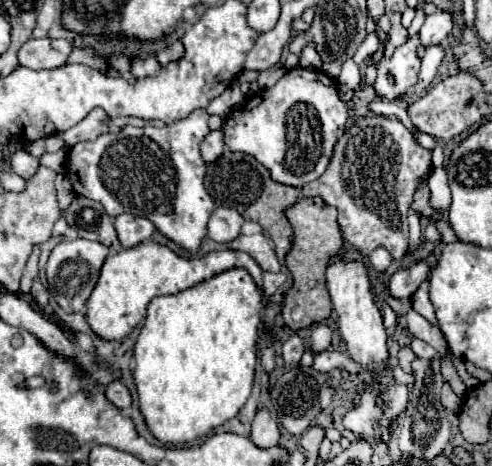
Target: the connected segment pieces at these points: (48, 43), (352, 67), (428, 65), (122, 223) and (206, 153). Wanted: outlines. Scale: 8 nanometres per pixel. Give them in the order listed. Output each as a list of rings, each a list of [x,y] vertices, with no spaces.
[[[29,39],[19,49],[19,63],[29,69],[57,69],[63,67],[71,53],[71,45],[65,39]]]
[[[345,61],[343,63],[343,69],[339,73],[339,81],[349,85],[351,89],[357,89],[361,85],[361,71],[359,71],[359,65],[355,61]]]
[[[435,45],[435,47],[429,47],[429,49],[425,51],[425,57],[423,57],[423,61],[421,61],[419,79],[417,79],[417,83],[415,83],[415,95],[423,95],[425,89],[431,85],[431,81],[433,81],[433,77],[435,77],[435,73],[437,73],[437,67],[439,67],[439,63],[441,63],[441,59],[443,59],[443,55],[445,55],[443,45]]]
[[[119,215],[115,217],[115,229],[119,235],[121,249],[129,249],[147,241],[155,233],[155,225],[145,217],[135,215]]]
[[[209,131],[205,135],[205,139],[201,141],[201,157],[207,161],[207,163],[213,163],[221,153],[223,153],[223,137],[221,137],[221,131]]]

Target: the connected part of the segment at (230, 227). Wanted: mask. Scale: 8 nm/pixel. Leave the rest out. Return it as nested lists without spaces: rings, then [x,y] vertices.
[[[219,207],[213,211],[213,215],[209,219],[209,233],[207,235],[217,243],[229,243],[239,237],[243,221],[245,219],[235,209]]]

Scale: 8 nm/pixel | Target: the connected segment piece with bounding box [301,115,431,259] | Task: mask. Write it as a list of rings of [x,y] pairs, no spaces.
[[[383,115],[361,117],[337,141],[327,171],[307,183],[301,197],[323,197],[339,211],[339,227],[345,241],[353,243],[363,255],[385,245],[391,257],[401,259],[407,249],[407,209],[411,207],[415,187],[431,171],[431,151],[419,147],[409,129]]]

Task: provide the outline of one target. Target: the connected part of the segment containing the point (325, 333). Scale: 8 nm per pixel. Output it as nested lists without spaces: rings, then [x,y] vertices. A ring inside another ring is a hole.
[[[323,323],[315,325],[313,333],[311,333],[311,349],[313,353],[321,353],[325,349],[331,347],[331,329]]]

